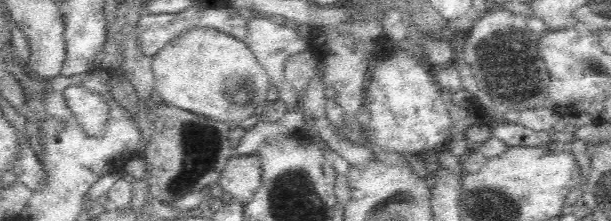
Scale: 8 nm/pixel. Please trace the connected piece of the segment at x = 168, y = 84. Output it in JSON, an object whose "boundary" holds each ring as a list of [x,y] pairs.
{"boundary":[[[189,27],[183,35],[174,37],[177,39],[171,39],[166,47],[152,56],[152,73],[156,84],[157,100],[227,125],[237,123],[239,126],[246,118],[255,115],[255,108],[265,100],[272,84],[244,41],[239,41],[232,35],[217,31],[213,27]]]}

